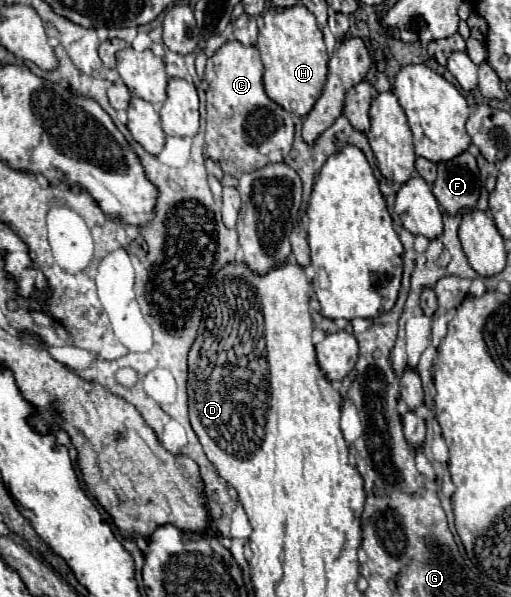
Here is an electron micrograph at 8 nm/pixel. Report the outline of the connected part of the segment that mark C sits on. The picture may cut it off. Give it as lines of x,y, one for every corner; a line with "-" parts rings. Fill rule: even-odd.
237,40
225,42
211,58
207,58
205,80
209,84
205,154
219,162
225,174
235,178
265,168
267,164
283,162
293,144
293,114
265,94
259,50

